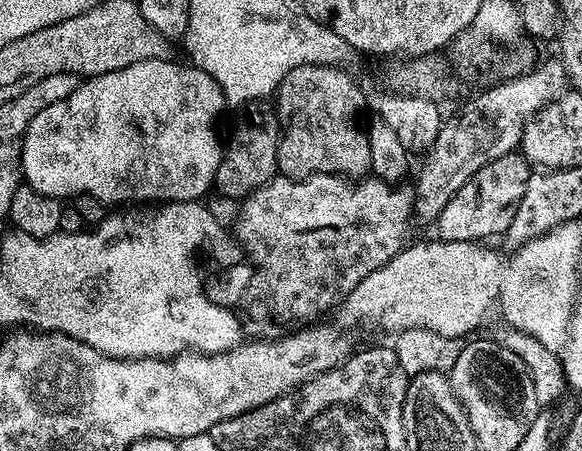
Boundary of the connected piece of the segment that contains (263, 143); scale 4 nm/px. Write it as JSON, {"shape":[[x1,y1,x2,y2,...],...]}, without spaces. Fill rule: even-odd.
{"shape":[[257,107,249,113,249,125,241,125,226,140,223,145,221,162,213,176,212,188,218,189,225,197,237,197,244,199,254,193,259,187,263,187,268,181,272,181,277,168,277,138,279,126,277,114,272,108,257,110]]}

